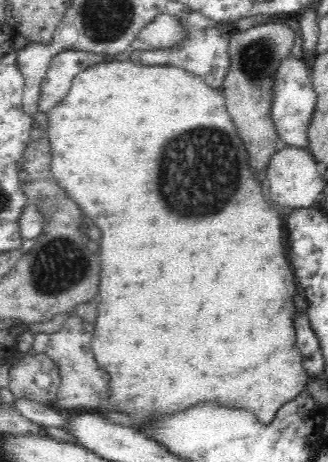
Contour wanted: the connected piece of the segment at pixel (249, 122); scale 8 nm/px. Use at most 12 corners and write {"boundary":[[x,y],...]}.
{"boundary":[[277,19],[229,38],[219,90],[262,170],[279,141],[270,113],[295,31]]}

